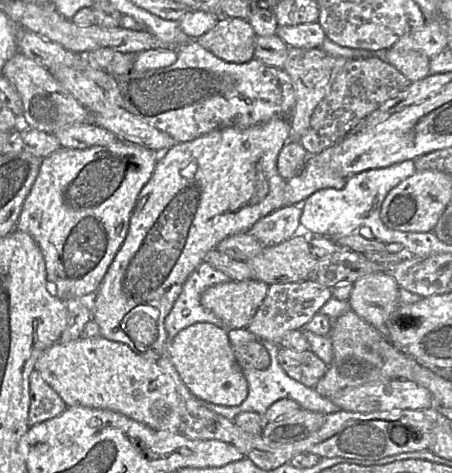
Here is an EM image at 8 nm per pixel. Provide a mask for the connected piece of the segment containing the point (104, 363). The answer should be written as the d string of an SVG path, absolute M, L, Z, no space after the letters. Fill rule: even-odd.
M100 335L79 337L68 343L56 342L37 359L35 370L44 381L62 398L67 407L84 406L111 410L158 431L179 431L181 421L180 397L173 380L163 372L156 362L136 354L121 342L108 340Z

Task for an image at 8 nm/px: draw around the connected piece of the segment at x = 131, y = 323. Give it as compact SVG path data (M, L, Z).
M138 306L124 317L122 330L138 349L150 346L158 336L157 321L151 317L155 308Z

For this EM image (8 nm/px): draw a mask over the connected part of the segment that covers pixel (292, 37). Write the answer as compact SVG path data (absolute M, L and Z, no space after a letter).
M318 22L304 23L295 26L279 25L276 35L290 48L320 48L327 37Z

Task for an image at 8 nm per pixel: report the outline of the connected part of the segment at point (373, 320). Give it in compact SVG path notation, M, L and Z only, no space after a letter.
M382 272L368 274L355 283L348 300L350 309L385 335L386 320L399 299L399 284Z

